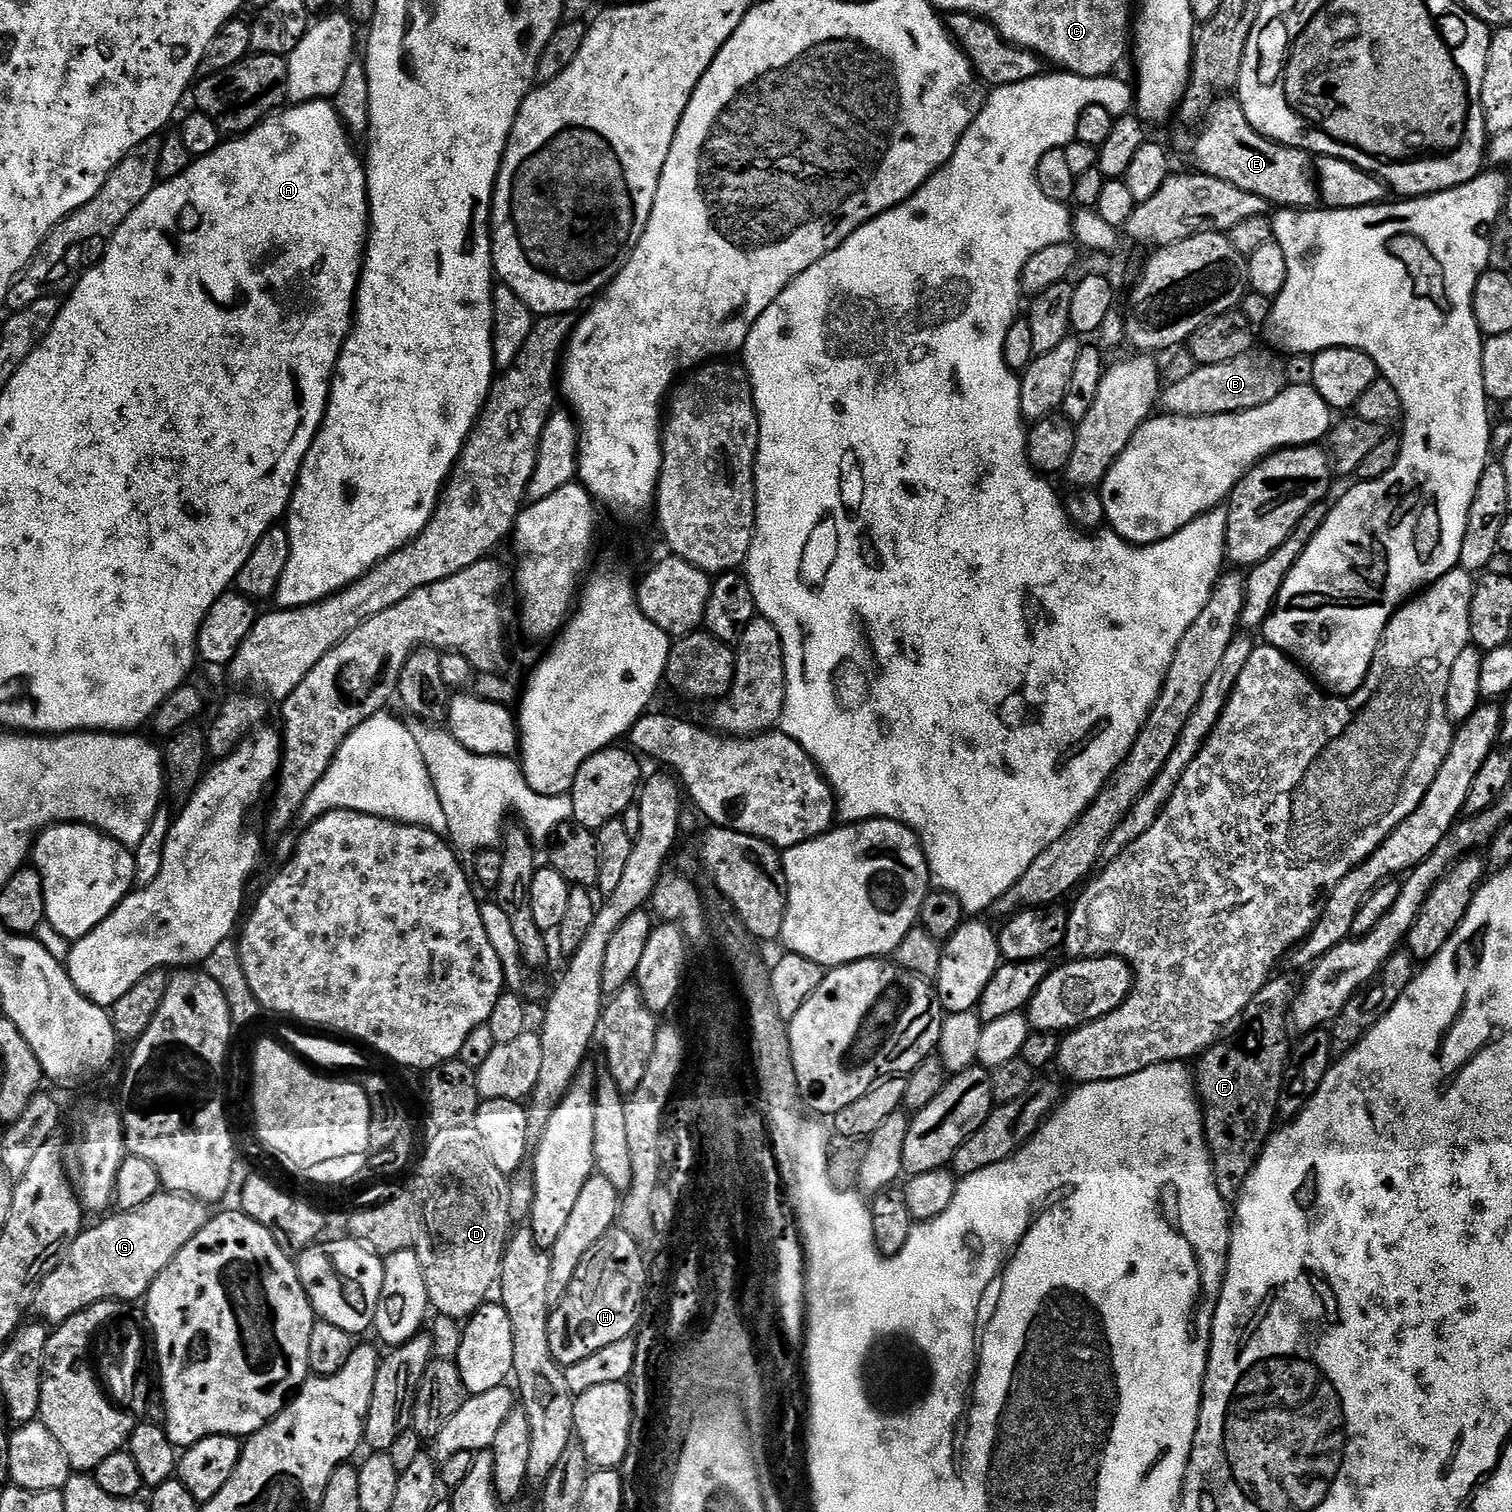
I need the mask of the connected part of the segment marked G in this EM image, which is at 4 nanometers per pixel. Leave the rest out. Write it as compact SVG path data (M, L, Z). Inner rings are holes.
M161 1190L150 1202L142 1202L129 1212L108 1214L101 1224L85 1227L80 1237L66 1250L62 1262L44 1275L36 1292L34 1312L49 1326L65 1324L74 1314L103 1300L136 1300L147 1297L150 1286L166 1266L206 1226L209 1205L193 1196Z

